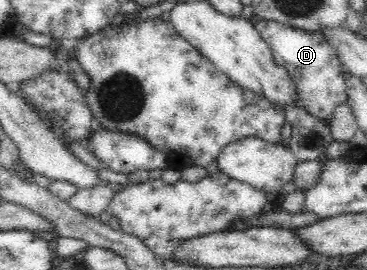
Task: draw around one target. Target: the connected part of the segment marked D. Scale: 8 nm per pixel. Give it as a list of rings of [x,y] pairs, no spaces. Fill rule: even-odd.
[[[261,19],[256,22],[255,27],[260,37],[270,45],[274,61],[290,73],[298,89],[298,97],[300,97],[300,105],[296,107],[327,122],[336,106],[347,102],[345,82],[350,73],[338,58],[333,47],[329,45],[326,37],[321,31],[306,31],[274,20]]]

